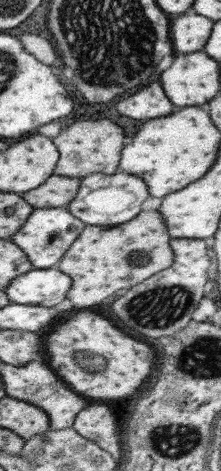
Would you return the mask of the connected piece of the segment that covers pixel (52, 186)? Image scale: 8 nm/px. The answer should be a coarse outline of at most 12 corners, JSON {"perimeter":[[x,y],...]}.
{"perimeter":[[49,176],[20,196],[33,209],[67,208],[78,178]]}

